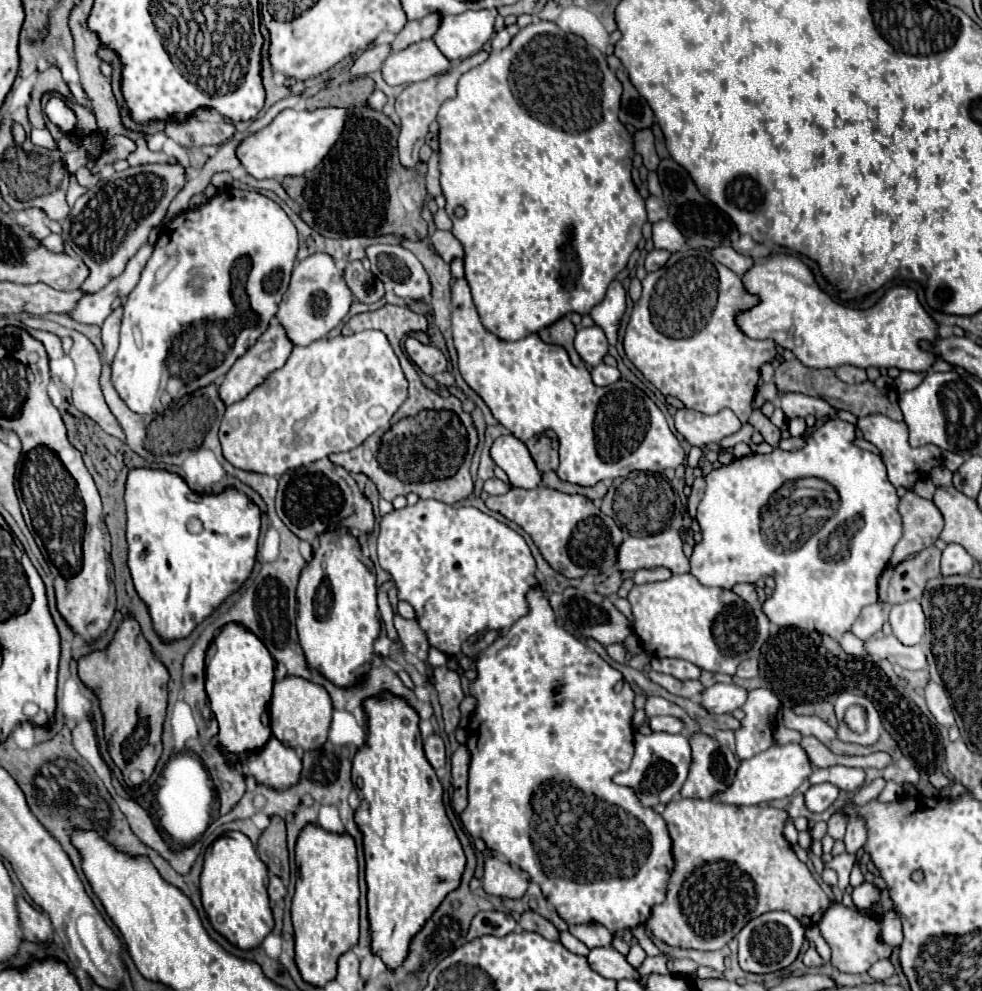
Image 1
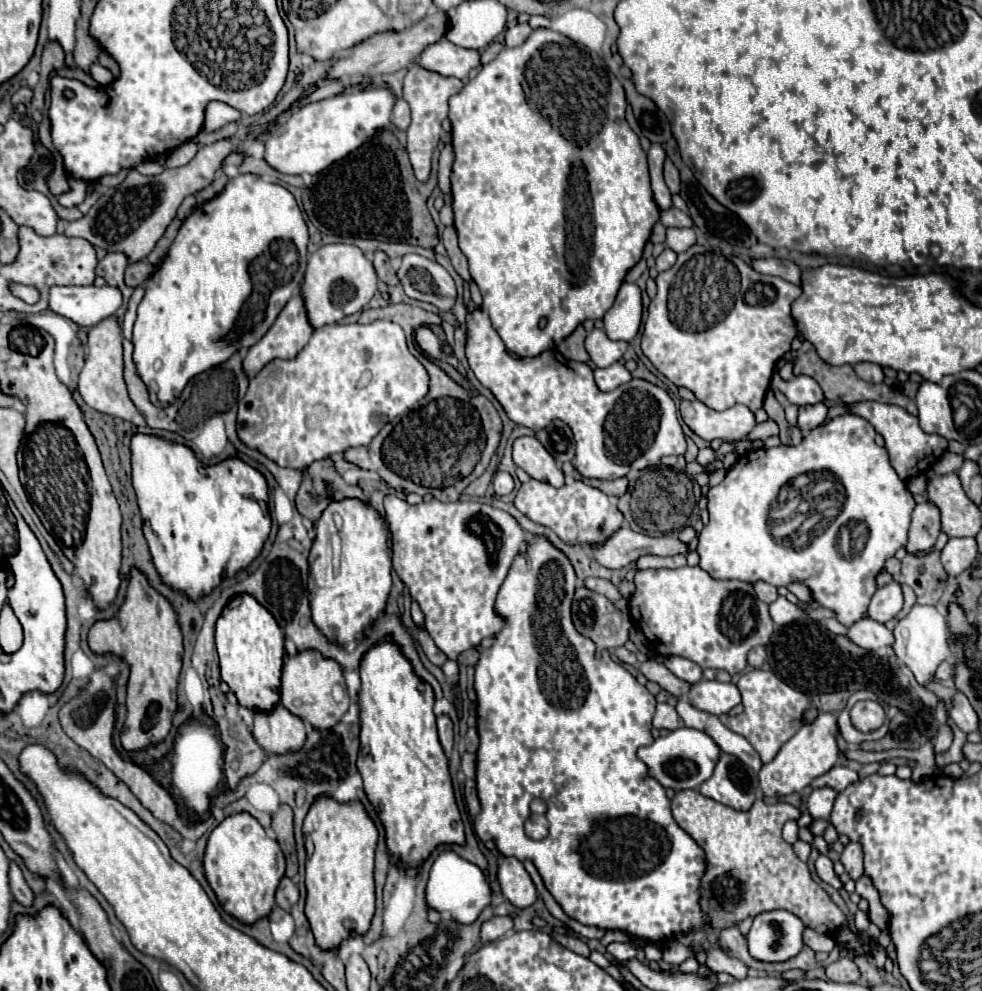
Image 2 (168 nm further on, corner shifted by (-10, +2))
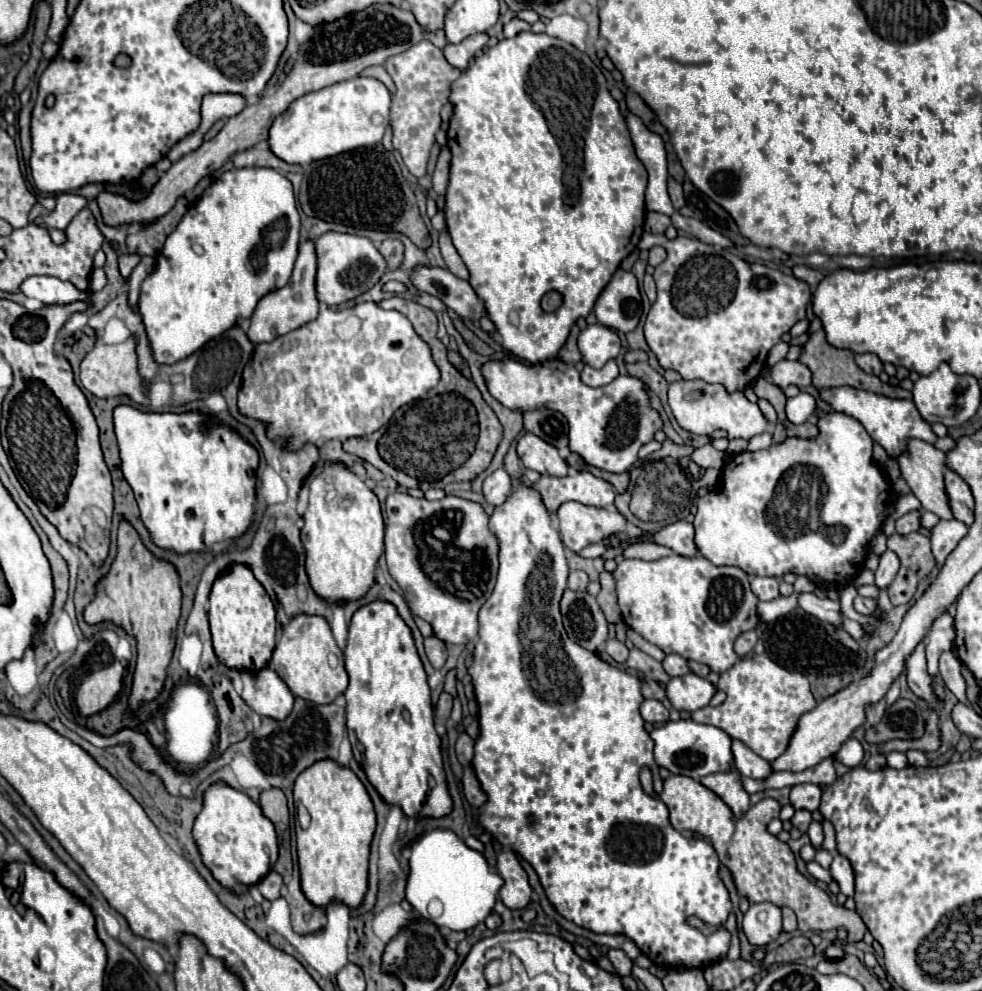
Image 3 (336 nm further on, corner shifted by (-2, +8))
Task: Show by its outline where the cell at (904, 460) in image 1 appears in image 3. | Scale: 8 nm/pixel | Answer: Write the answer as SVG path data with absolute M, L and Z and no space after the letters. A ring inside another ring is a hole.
M827 388L827 390L821 390L821 398L827 400L837 412L845 412L857 418L865 426L869 436L875 438L885 448L885 452L893 458L907 450L907 440L911 438L921 438L929 444L935 444L937 440L933 428L925 420L921 420L911 400L893 400L881 394L873 394L873 392L865 392L857 388Z

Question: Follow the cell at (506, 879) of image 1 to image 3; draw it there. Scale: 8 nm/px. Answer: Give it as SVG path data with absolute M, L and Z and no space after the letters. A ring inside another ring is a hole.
M503 850L497 856L497 870L499 876L505 880L505 884L499 890L499 898L503 904L511 910L525 908L531 898L531 886L527 872L521 868L517 854L513 850Z

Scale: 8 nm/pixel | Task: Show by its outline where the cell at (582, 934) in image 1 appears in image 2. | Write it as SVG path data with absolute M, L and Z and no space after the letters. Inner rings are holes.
M613 942L613 944L609 944L609 946L607 946L607 952L609 952L615 960L619 960L619 962L633 960L633 958L635 958L635 954L637 954L637 950L635 950L631 944L627 944L627 942L621 942L621 944Z

